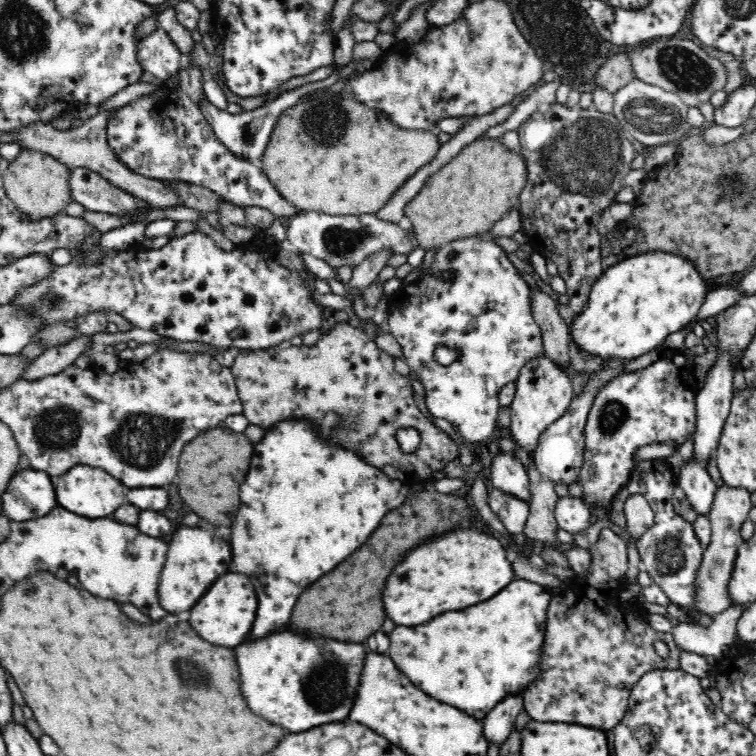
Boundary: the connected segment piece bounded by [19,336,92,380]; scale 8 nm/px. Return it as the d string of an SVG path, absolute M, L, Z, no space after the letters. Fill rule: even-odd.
M81 336L63 346L47 348L40 356L27 364L19 378L40 380L44 376L58 374L58 372L62 372L62 370L74 364L76 358L88 348L92 348L92 336Z

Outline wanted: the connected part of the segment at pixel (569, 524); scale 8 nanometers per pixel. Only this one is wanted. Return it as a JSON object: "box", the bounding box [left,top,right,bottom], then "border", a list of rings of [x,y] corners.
{"box":[554,495,592,534],"border":[[[572,495],[558,498],[554,510],[559,528],[570,534],[582,534],[590,528],[592,513],[590,508],[581,498]]]}

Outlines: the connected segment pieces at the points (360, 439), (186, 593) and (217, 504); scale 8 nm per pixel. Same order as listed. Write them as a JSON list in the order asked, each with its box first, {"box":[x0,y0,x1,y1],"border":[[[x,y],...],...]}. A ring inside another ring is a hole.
[{"box":[230,322,459,487],"border":[[[337,322],[328,334],[320,336],[314,346],[291,346],[286,349],[274,346],[239,352],[230,371],[243,404],[243,415],[250,423],[268,430],[277,422],[312,421],[318,425],[320,435],[328,443],[354,449],[362,459],[366,459],[366,463],[382,469],[388,477],[398,479],[408,487],[440,475],[451,460],[459,458],[458,445],[418,409],[410,378],[396,372],[393,356],[378,348],[375,340],[362,328],[348,322]],[[400,428],[415,428],[420,433],[421,441],[414,452],[404,453],[400,449],[396,440],[396,432]]]},{"box":[158,526,232,614],"border":[[[182,526],[174,532],[174,536],[170,534],[167,541],[169,548],[158,584],[158,601],[166,611],[176,614],[182,610],[190,610],[206,592],[206,588],[210,588],[210,584],[218,580],[218,576],[228,572],[232,550],[228,540],[218,538],[212,530],[199,526]]]},{"box":[179,425,253,526],"border":[[[222,425],[199,433],[186,443],[179,456],[180,496],[198,516],[206,518],[214,526],[230,526],[240,504],[238,488],[244,482],[252,455],[253,442],[243,432]]]}]

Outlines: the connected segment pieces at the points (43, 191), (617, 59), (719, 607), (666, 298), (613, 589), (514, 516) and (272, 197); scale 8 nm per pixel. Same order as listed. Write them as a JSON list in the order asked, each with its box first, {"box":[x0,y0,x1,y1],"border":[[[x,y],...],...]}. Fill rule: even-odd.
[{"box":[3,149,73,221],"border":[[[22,149],[20,156],[10,161],[10,166],[3,174],[3,184],[8,198],[15,207],[30,221],[50,218],[73,202],[69,187],[71,169],[56,158],[32,149]]]},{"box":[595,54,637,93],"border":[[[616,54],[608,58],[597,71],[595,81],[600,87],[615,93],[624,88],[628,82],[637,79],[630,57],[627,54]]]},{"box":[694,484,752,618],"border":[[[725,484],[717,488],[709,514],[711,541],[709,548],[703,550],[702,562],[700,562],[700,568],[696,574],[696,584],[694,584],[696,585],[694,610],[704,611],[706,615],[714,618],[731,606],[732,600],[727,593],[727,584],[734,568],[738,548],[743,543],[740,528],[748,520],[752,506],[750,492],[745,488],[730,488]]]},{"box":[569,250,710,360],"border":[[[654,250],[624,259],[612,259],[605,272],[592,286],[589,300],[582,314],[575,316],[569,327],[572,342],[582,352],[600,360],[634,360],[648,354],[657,347],[664,346],[669,335],[682,330],[694,322],[707,298],[710,284],[696,271],[696,267],[683,256]]]},{"box":[523,527,681,731],"border":[[[605,527],[600,531],[597,542],[594,545],[595,546],[590,550],[592,561],[588,569],[588,574],[582,575],[575,573],[574,577],[567,581],[562,592],[559,588],[555,588],[555,597],[553,597],[552,600],[550,600],[550,604],[548,604],[548,622],[546,622],[546,634],[544,634],[544,648],[542,648],[542,654],[540,654],[540,669],[542,669],[542,672],[540,672],[540,676],[538,676],[534,682],[530,682],[530,686],[528,686],[528,694],[524,694],[523,705],[524,708],[526,708],[525,711],[528,716],[530,716],[532,720],[536,720],[538,722],[568,722],[568,724],[580,724],[582,726],[607,731],[613,730],[613,728],[620,723],[624,714],[626,714],[630,692],[632,692],[634,684],[640,680],[642,675],[645,675],[646,672],[650,672],[650,670],[678,670],[678,668],[681,668],[681,650],[673,641],[670,632],[666,632],[666,634],[664,634],[663,632],[656,632],[655,630],[652,630],[652,627],[648,624],[647,618],[645,617],[648,612],[642,608],[641,602],[634,602],[632,599],[627,601],[619,600],[618,594],[630,586],[625,577],[626,570],[628,570],[628,543],[624,541],[622,537],[616,533],[616,531],[614,532],[610,528]],[[656,640],[662,640],[662,642],[668,646],[670,654],[667,658],[662,658],[662,656],[659,656],[656,653],[656,648],[654,647],[654,642],[656,642]]]},{"box":[488,488,529,535],"border":[[[493,488],[489,492],[488,504],[512,535],[522,534],[529,516],[529,505],[519,498],[504,494]]]},{"box":[106,67,297,217],"border":[[[200,67],[182,68],[174,78],[164,86],[158,86],[151,94],[141,96],[135,101],[116,109],[107,120],[106,134],[107,143],[118,157],[118,160],[125,164],[132,172],[141,174],[146,178],[156,180],[181,180],[194,186],[208,188],[225,200],[239,205],[256,206],[269,210],[274,216],[292,217],[296,215],[297,208],[286,202],[283,196],[279,195],[276,187],[270,179],[262,172],[260,166],[238,158],[220,142],[212,126],[200,111],[200,102],[207,100],[204,94],[204,76]]]}]

